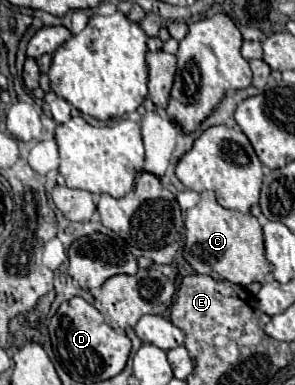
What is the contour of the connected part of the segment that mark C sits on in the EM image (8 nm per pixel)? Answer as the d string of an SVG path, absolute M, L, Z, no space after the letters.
M204 191L196 207L186 211L184 219L186 243L184 259L200 275L210 275L216 281L230 281L236 285L250 285L254 281L264 281L272 265L264 257L264 239L258 219L250 213L230 211L216 203L214 193Z

